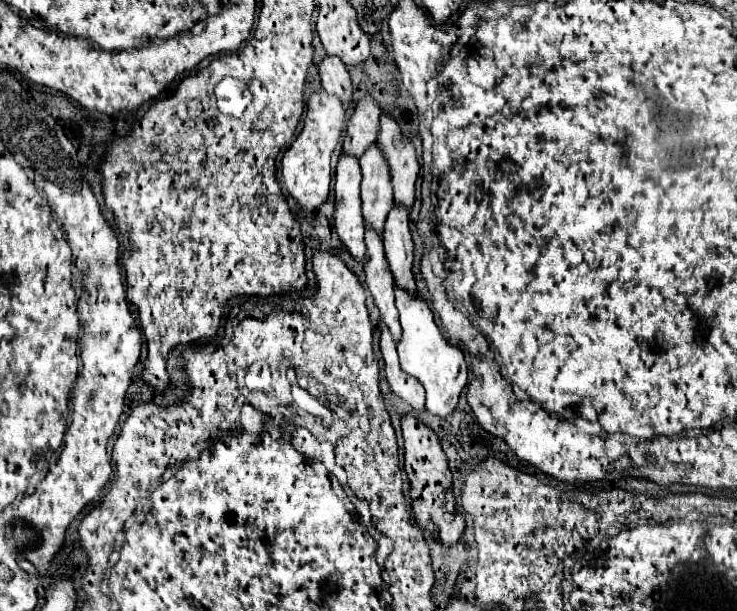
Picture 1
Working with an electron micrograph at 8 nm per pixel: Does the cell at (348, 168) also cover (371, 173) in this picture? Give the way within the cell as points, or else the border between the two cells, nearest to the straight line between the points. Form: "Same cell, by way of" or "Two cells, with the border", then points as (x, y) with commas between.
Two cells, with the border (359, 158), (362, 172), (361, 214), (363, 214), (363, 218), (366, 225)

